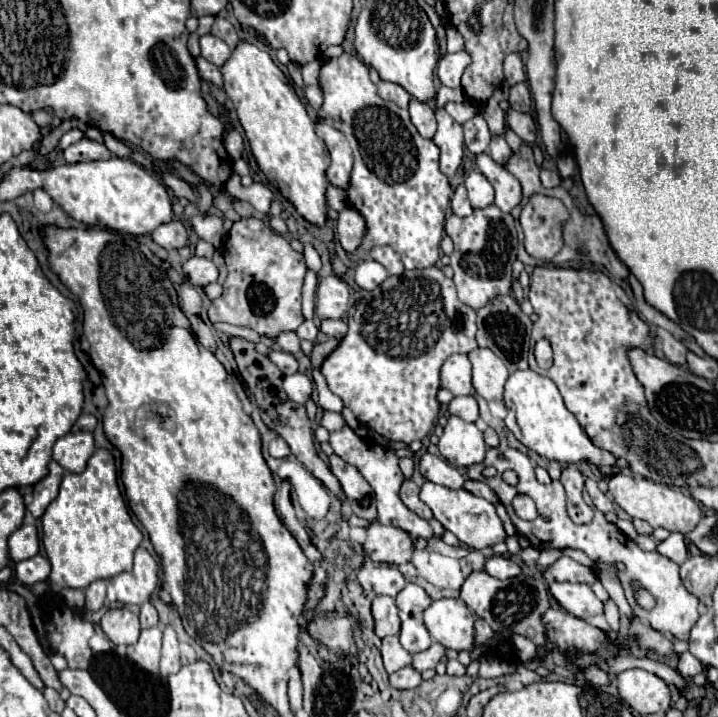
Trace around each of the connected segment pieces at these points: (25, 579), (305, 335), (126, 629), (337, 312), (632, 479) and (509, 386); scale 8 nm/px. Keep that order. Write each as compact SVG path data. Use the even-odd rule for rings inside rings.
M41 554L15 564L15 576L17 576L17 580L23 582L23 584L27 584L27 586L33 586L37 582L47 580L49 572L51 572L51 564Z
M305 320L299 328L297 328L297 336L301 340L309 340L309 342L315 342L317 340L317 334L319 334L319 328L313 320Z
M131 608L109 610L101 618L101 628L113 644L135 644L139 640L139 616Z
M327 276L319 280L317 300L315 300L315 316L325 318L343 318L347 310L349 288L339 276Z
M615 474L609 480L609 494L613 496L615 504L621 506L631 518L639 518L649 522L653 528L665 528L669 532L677 530L677 532L691 532L697 522L701 520L701 510L699 504L691 498L685 496L679 490L673 490L665 484L657 484L653 480L647 478L639 478L639 476L629 476L629 474Z
M517 370L507 378L505 384L505 406L507 406L507 416L505 416L505 426L515 434L515 438L535 450L541 458L547 460L557 460L557 462L579 462L587 460L593 464L605 464L613 466L615 458L613 454L597 448L589 436L585 436L585 430L577 424L577 418L565 408L563 396L553 380L547 376L541 376L533 370Z

